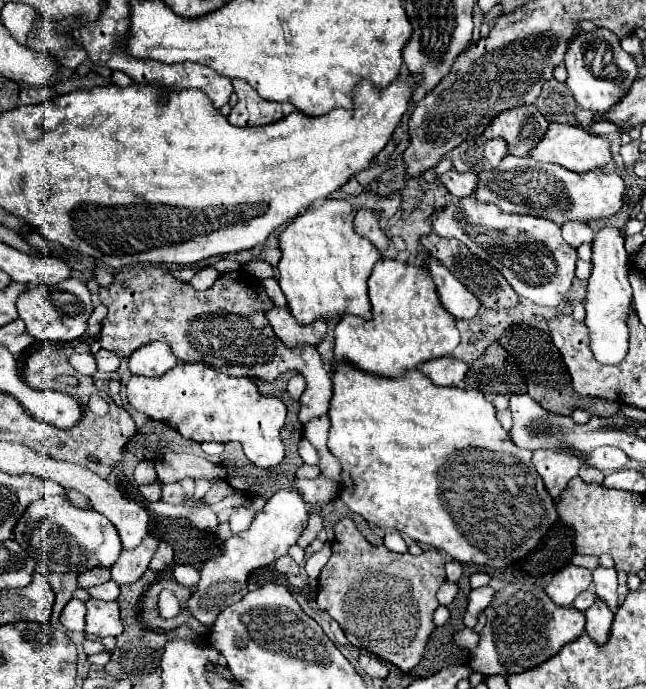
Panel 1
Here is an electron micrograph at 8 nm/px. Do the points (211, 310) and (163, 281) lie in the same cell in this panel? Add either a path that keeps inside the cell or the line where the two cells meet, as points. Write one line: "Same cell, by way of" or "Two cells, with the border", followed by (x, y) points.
Same cell, by way of (210, 310)

